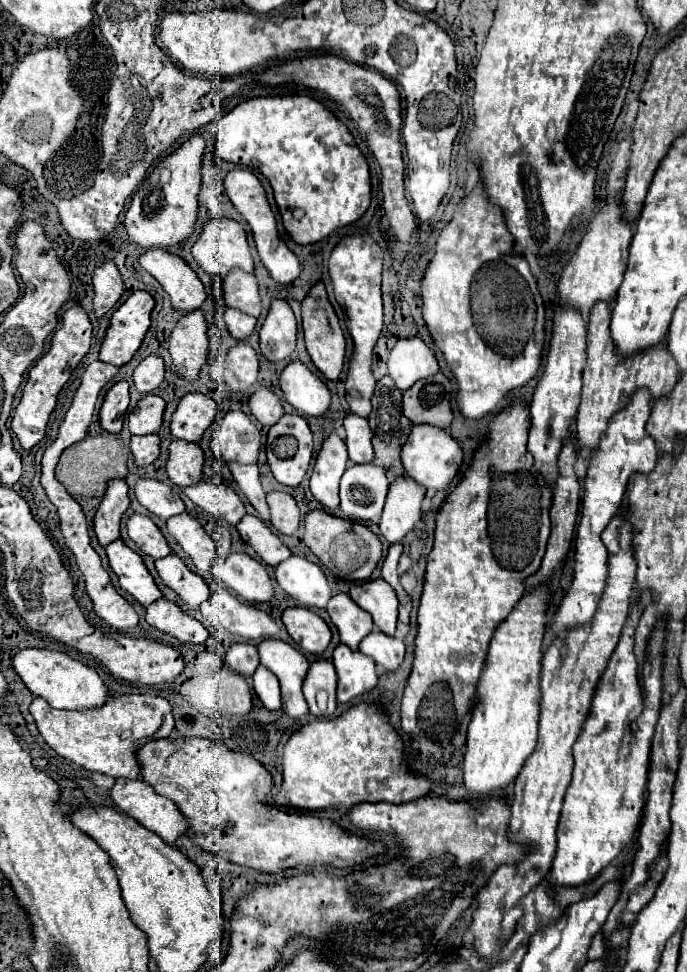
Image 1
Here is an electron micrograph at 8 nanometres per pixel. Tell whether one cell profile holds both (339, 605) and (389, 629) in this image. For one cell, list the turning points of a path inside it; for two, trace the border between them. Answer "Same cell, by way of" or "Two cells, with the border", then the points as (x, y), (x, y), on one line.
Two cells, with the border (347, 590), (349, 597), (353, 599), (353, 601), (359, 607), (362, 607), (370, 615), (370, 618), (372, 618), (373, 620), (375, 629)

